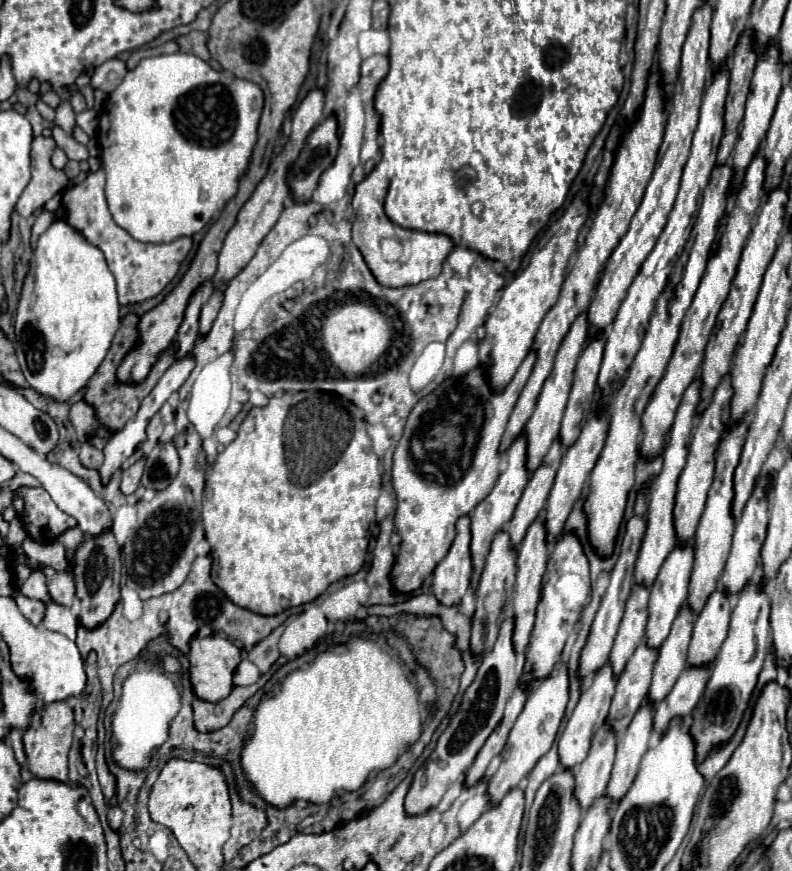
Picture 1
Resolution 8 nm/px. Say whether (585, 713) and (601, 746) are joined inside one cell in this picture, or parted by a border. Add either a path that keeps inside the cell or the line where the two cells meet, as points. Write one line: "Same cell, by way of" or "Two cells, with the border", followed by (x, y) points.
Two cells, with the border (572, 771), (573, 768), (578, 767), (579, 764), (582, 764), (587, 759), (592, 739), (599, 731), (599, 728), (602, 728), (605, 723)

